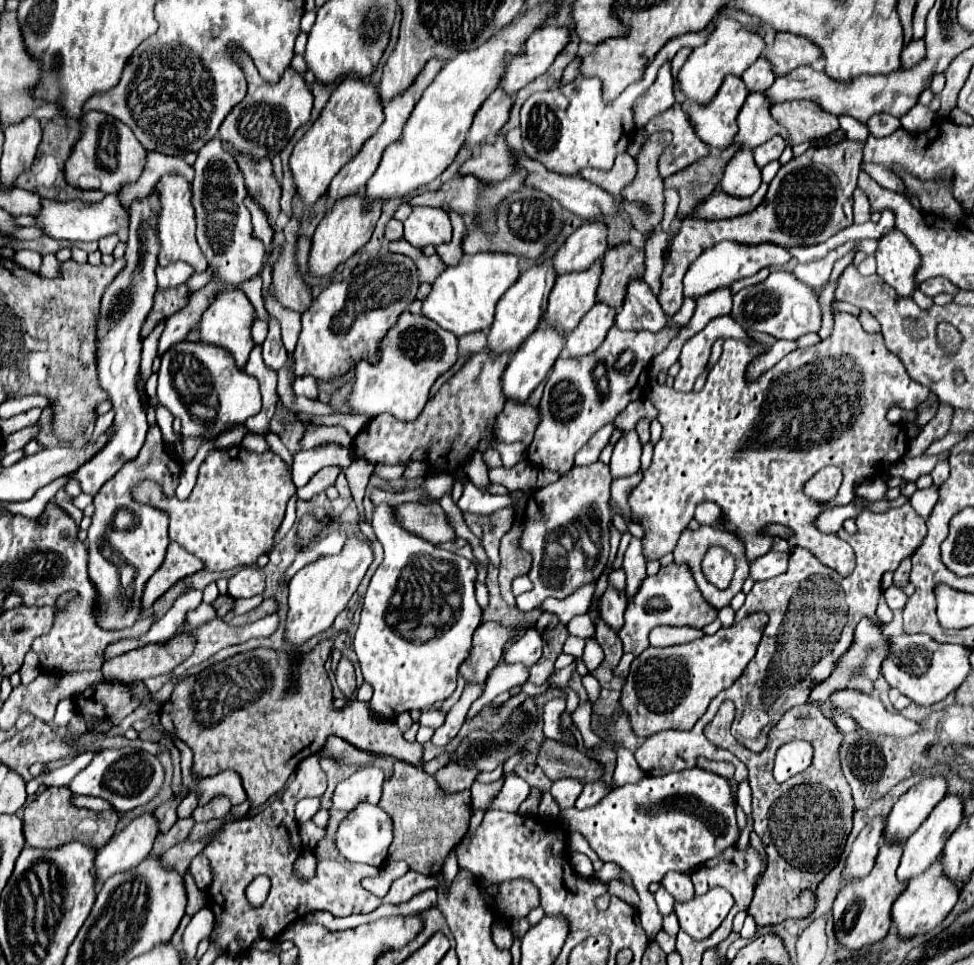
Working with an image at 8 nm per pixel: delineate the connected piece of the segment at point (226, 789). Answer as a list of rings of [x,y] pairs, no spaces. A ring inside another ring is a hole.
[[[177,738],[175,746],[181,750],[181,770],[183,770],[183,784],[189,788],[189,792],[198,794],[199,805],[205,805],[219,794],[227,796],[231,800],[233,806],[239,805],[245,801],[245,790],[241,784],[241,778],[237,772],[233,770],[225,770],[217,776],[213,776],[215,780],[207,780],[207,778],[197,778],[193,772],[193,756],[191,750]]]

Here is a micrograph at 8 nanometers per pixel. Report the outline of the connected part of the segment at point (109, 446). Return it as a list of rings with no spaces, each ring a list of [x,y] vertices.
[[[151,192],[145,198],[139,198],[131,204],[131,220],[129,220],[129,240],[125,252],[125,268],[109,282],[101,296],[101,306],[95,320],[95,368],[101,388],[111,396],[115,420],[113,432],[109,442],[81,466],[81,490],[87,494],[97,494],[97,490],[113,476],[123,462],[135,458],[145,442],[147,434],[147,418],[141,406],[141,398],[135,390],[135,374],[141,362],[141,326],[147,314],[153,308],[153,296],[157,290],[155,268],[157,268],[157,254],[159,254],[159,238],[157,238],[157,216],[161,210],[159,194]]]

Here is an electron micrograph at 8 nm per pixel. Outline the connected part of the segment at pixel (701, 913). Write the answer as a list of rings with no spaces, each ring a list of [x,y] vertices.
[[[713,888],[703,896],[695,896],[693,902],[675,904],[675,912],[683,932],[693,940],[705,940],[717,930],[731,906],[731,894],[725,888]]]

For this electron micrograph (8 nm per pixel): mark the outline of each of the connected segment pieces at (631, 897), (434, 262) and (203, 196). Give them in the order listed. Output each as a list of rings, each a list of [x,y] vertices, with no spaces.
[[[611,880],[605,882],[607,884],[608,893],[617,896],[631,906],[638,907],[640,898],[632,885],[619,882],[618,880]]]
[[[433,254],[433,256],[423,256],[421,260],[417,260],[417,268],[419,268],[421,282],[433,282],[437,274],[441,274],[447,266],[443,264],[441,256]]]
[[[213,138],[201,148],[201,152],[197,152],[197,160],[193,168],[195,168],[195,180],[191,188],[193,188],[193,208],[197,218],[197,242],[209,262],[209,270],[213,272],[213,276],[201,290],[189,296],[185,308],[169,316],[165,330],[159,338],[159,352],[157,352],[159,356],[175,342],[185,340],[185,336],[197,326],[201,314],[219,292],[241,286],[243,282],[257,276],[265,258],[265,246],[253,236],[251,214],[245,206],[245,196],[247,196],[247,188],[243,182],[245,178],[237,166],[233,152],[225,150],[219,138]]]

